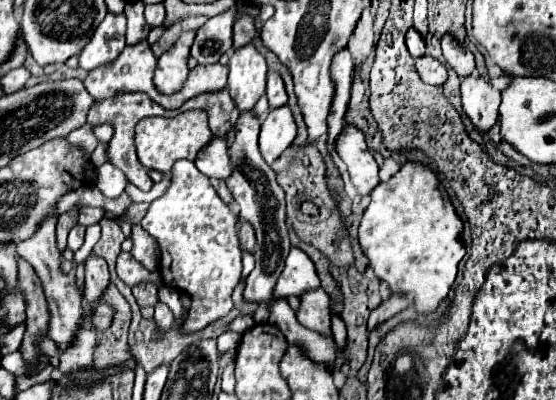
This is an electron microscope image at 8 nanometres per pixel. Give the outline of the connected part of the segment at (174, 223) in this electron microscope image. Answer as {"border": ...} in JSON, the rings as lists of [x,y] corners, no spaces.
{"border":[[[176,160],[170,170],[166,192],[156,198],[140,226],[156,238],[160,246],[160,264],[164,284],[188,292],[192,296],[190,314],[182,326],[184,332],[196,332],[214,320],[224,318],[232,310],[230,294],[242,274],[242,250],[236,236],[238,216],[220,200],[208,176],[194,162]]]}

